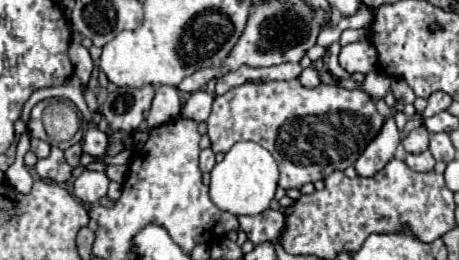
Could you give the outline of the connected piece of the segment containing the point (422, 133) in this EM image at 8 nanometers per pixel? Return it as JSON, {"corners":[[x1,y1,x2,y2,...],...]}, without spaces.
{"corners":[[417,127,401,143,403,143,403,147,405,147,407,153,423,153,429,147,429,137,431,135,427,133,425,127]]}

